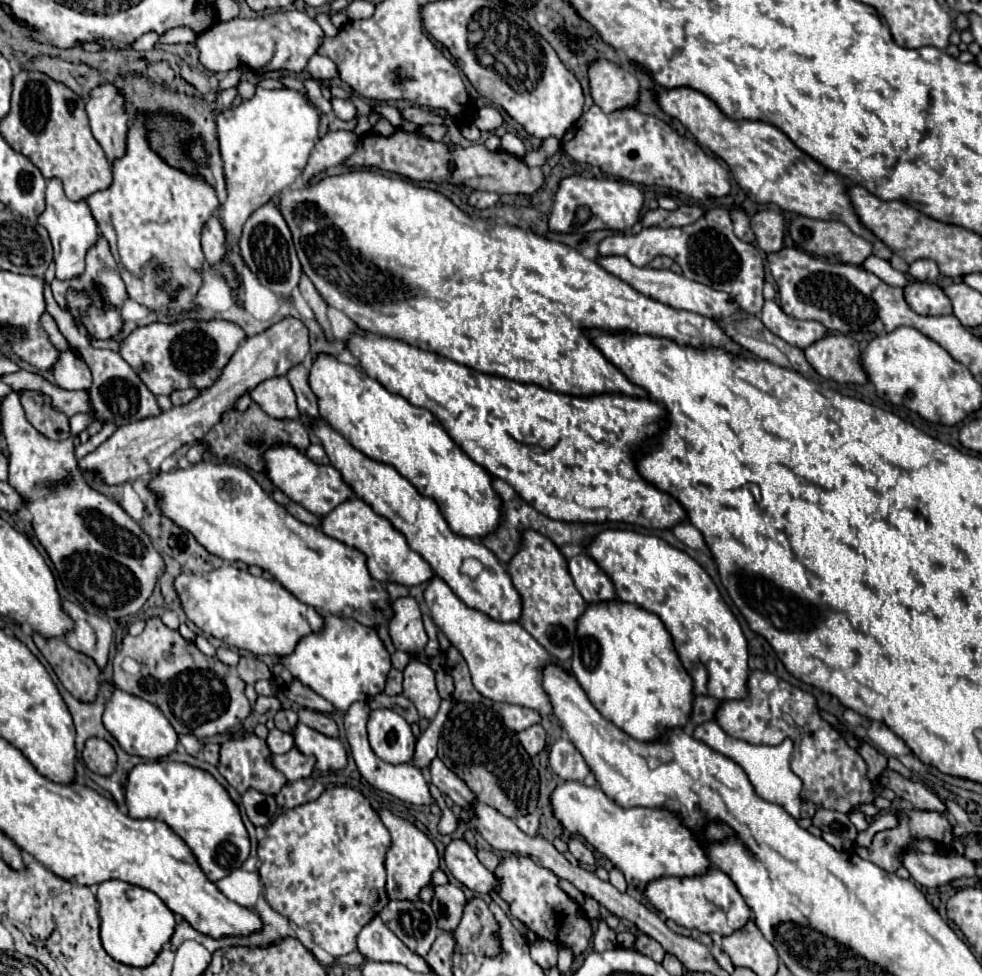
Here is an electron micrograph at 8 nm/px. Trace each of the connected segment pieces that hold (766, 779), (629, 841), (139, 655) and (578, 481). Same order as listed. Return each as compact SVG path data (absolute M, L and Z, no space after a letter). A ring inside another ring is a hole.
M708 721L708 723L698 725L694 729L694 739L700 739L708 747L712 747L714 751L718 751L718 753L726 755L728 759L732 759L734 763L738 763L746 771L758 797L762 797L770 803L782 805L794 819L804 819L804 817L814 815L816 807L812 803L800 799L802 781L790 769L790 755L792 755L792 741L790 739L784 739L780 745L752 745L752 743L746 743L742 739L734 739L734 737L726 735L716 721Z
M562 781L550 795L550 805L554 817L562 823L566 831L572 835L578 835L586 839L598 853L608 857L616 869L620 869L626 877L628 883L632 883L636 889L644 891L646 883L664 875L674 875L674 877L692 877L700 875L710 867L710 861L700 845L700 839L686 827L682 827L680 819L664 809L624 809L616 805L598 785L588 787L582 781Z
M158 617L148 619L138 637L126 635L122 639L114 657L112 679L118 689L156 705L178 735L208 739L226 733L250 715L250 703L244 695L246 683L240 679L236 667L224 665L216 657L206 657L194 643L184 641L178 631L170 631ZM126 655L144 665L140 675L128 675L120 669L120 661Z
M370 331L352 335L346 347L360 361L368 377L380 381L388 391L406 397L412 405L428 409L470 459L490 475L512 485L524 501L540 509L546 517L566 523L630 523L648 529L670 529L686 517L674 497L648 485L634 467L634 449L664 427L666 411L658 403L618 393L570 397L534 383L484 375L438 353L422 351L400 339Z

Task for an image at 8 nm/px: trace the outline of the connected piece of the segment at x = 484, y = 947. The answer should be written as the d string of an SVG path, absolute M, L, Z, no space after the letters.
M474 897L466 903L464 917L454 931L456 937L456 951L470 951L484 957L494 957L500 951L498 941L494 939L498 925L494 921L494 915L490 913L488 905Z

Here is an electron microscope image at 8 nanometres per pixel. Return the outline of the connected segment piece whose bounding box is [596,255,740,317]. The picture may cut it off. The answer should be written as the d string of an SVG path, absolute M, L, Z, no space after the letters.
M598 255L598 265L602 269L606 269L608 273L612 273L614 277L622 279L624 283L628 283L630 287L634 287L636 291L640 291L642 295L646 297L652 297L664 305L670 305L674 309L684 309L684 311L692 311L692 313L698 313L698 315L704 315L704 317L722 317L722 315L732 315L732 313L740 313L738 305L732 303L728 299L726 293L720 293L708 285L702 285L702 283L696 283L696 281L690 281L686 279L684 275L678 275L678 273L672 273L670 269L652 269L652 267L636 267L632 265L626 257L618 257L618 255Z

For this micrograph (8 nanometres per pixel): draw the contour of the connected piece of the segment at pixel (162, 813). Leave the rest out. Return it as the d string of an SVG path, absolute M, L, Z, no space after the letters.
M166 759L140 763L128 775L126 805L130 817L164 821L180 835L192 849L206 877L214 883L232 873L232 869L238 869L250 853L250 839L236 803L228 791L202 769Z

